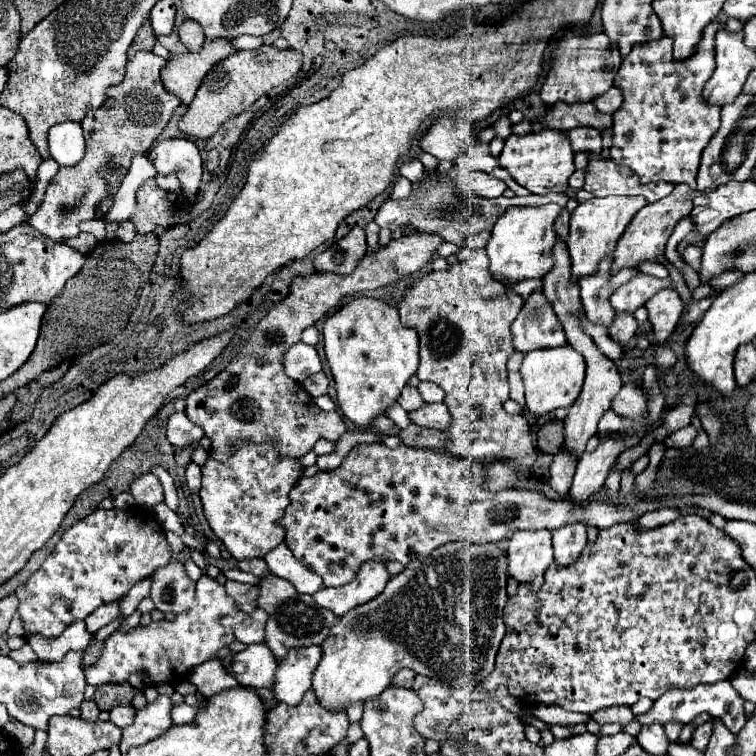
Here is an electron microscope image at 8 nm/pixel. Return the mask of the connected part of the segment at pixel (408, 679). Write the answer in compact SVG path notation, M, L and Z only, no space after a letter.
M402 668L394 678L392 678L392 684L396 684L396 686L400 686L400 688L408 688L408 690L412 690L412 684L414 684L414 678L416 678L416 674L412 672L412 670L408 670L408 668Z

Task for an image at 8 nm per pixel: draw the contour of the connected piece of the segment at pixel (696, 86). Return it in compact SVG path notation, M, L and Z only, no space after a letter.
M724 14L716 16L716 22L704 30L704 38L688 62L672 60L672 40L668 36L636 44L632 52L622 58L614 84L624 94L624 106L614 114L610 158L618 166L636 172L640 182L664 180L674 186L688 184L696 188L700 154L720 126L720 106L708 106L700 98L700 90L714 66L712 38L726 20Z

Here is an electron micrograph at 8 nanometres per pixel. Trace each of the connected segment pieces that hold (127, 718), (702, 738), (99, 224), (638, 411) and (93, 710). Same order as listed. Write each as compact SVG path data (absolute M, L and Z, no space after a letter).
M132 704L128 706L116 706L110 710L110 720L118 726L118 728L126 728L134 722L134 716L136 716L136 708Z
M706 722L706 724L698 726L698 728L694 730L694 734L692 734L690 746L694 746L694 748L700 750L700 752L704 752L706 746L708 746L708 738L710 738L710 734L712 734L712 722Z
M92 218L92 220L84 220L82 222L82 232L90 232L94 234L98 240L104 240L104 218Z
M632 382L624 384L612 402L612 410L624 418L642 420L646 418L646 398L640 386L632 386Z
M84 700L82 706L80 706L80 712L82 712L82 720L90 720L90 722L98 720L98 714L100 714L98 706L94 704L94 700L90 700L90 702Z

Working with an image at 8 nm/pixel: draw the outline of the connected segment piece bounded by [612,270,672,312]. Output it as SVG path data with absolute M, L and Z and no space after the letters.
M636 272L626 284L622 284L614 294L612 294L612 306L614 310L628 310L634 312L638 306L642 306L648 298L652 298L658 290L662 288L672 288L672 280L660 280L656 276Z

